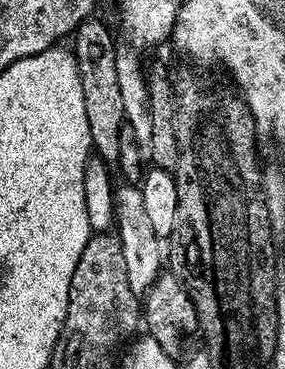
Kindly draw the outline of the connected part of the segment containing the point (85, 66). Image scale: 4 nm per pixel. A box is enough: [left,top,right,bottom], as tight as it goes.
[73,17,125,165]

